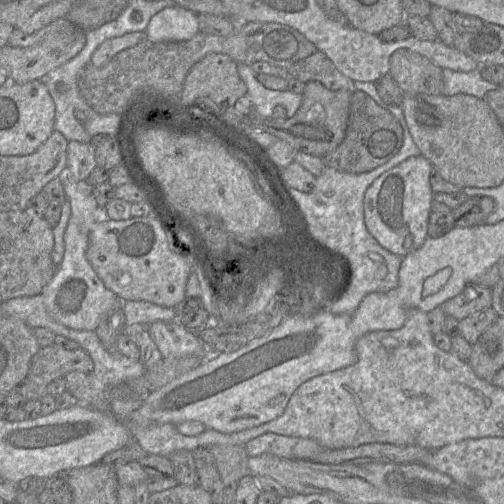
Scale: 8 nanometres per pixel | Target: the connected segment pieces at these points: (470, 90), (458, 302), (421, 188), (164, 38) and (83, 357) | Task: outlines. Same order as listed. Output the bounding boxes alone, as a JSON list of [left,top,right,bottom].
[[441,66,498,99],[440,284,492,321],[364,154,434,256],[145,5,198,42],[26,345,94,385]]

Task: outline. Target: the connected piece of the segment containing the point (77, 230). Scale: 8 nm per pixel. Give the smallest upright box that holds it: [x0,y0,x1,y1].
[40,175,122,331]

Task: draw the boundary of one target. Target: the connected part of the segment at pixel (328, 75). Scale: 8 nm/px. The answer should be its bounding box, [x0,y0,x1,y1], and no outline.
[287,51,356,91]

